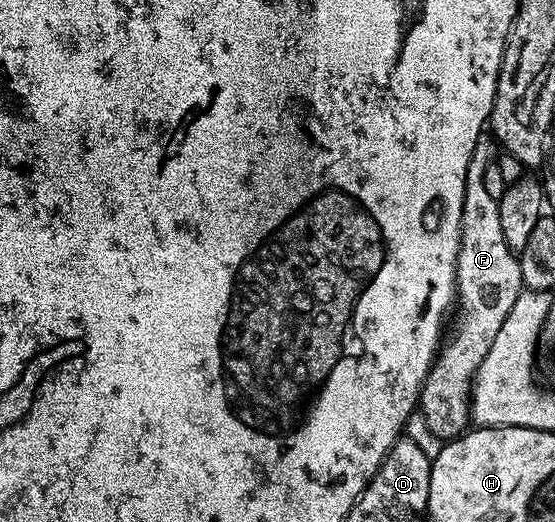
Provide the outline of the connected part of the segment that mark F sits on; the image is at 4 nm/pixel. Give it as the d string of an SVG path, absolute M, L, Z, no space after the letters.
M482 133L475 141L475 149L471 153L471 161L467 165L467 177L463 189L463 221L461 222L461 244L457 254L457 297L455 300L457 324L453 332L440 344L437 357L429 366L425 383L421 387L419 413L431 433L442 441L456 439L470 426L471 400L473 398L473 378L477 375L483 357L487 357L491 345L495 345L495 336L499 333L499 325L507 321L507 313L511 313L511 305L521 296L521 260L518 252L512 251L503 237L503 225L499 225L498 200L487 194L483 185L483 173L487 173L487 165L496 160L499 144L492 134Z

